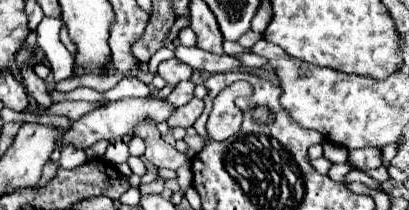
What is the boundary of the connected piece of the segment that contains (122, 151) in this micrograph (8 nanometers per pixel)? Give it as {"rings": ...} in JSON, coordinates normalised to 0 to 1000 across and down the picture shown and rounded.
{"rings":[[[271,676],[262,724],[257,724],[257,762],[281,762],[281,771],[311,771],[315,752],[315,705],[306,676]]]}

